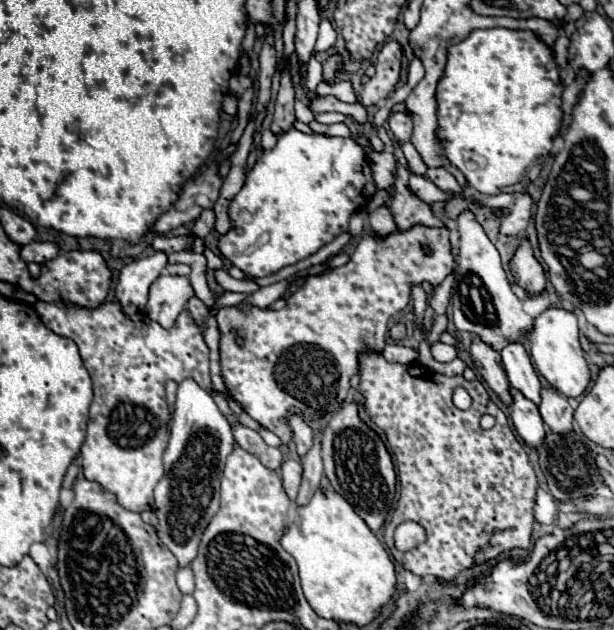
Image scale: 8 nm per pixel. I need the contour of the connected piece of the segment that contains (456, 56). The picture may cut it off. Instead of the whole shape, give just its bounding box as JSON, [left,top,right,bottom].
[437,27,565,195]

